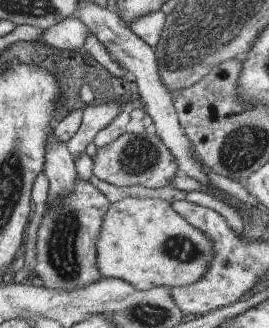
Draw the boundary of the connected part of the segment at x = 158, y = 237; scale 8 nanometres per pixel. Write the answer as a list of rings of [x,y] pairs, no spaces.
[[[125,197],[109,205],[104,213],[100,237],[96,241],[96,265],[102,277],[120,278],[139,290],[156,286],[184,287],[200,281],[212,263],[214,245],[207,234],[192,227],[175,209],[171,202],[160,198]]]

